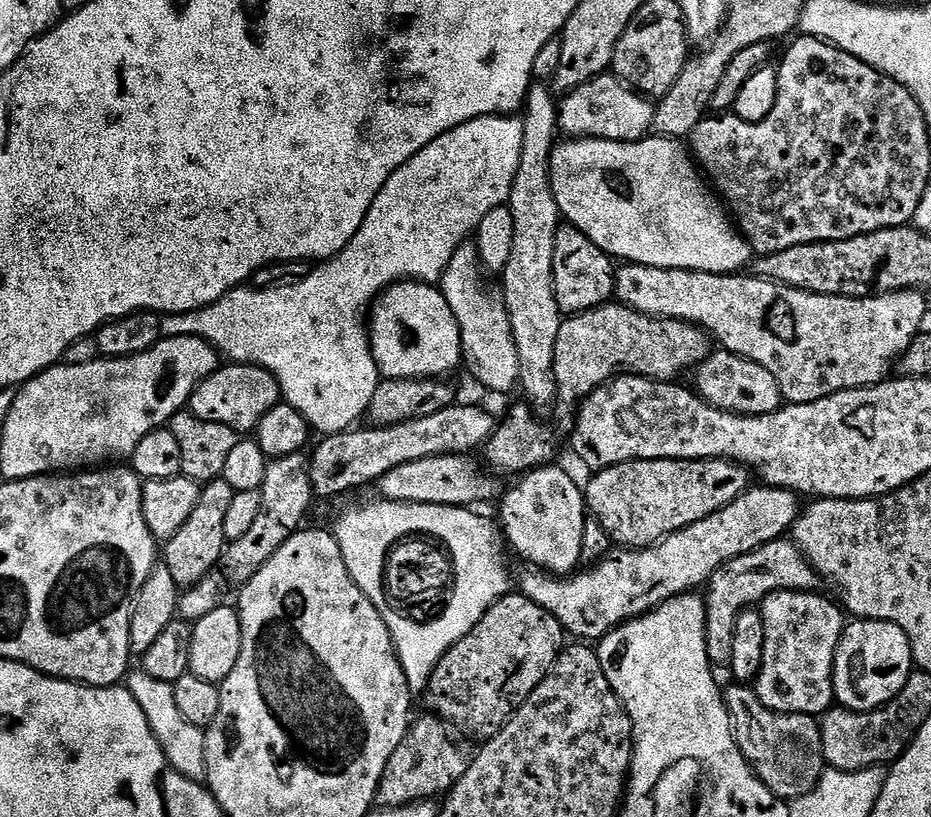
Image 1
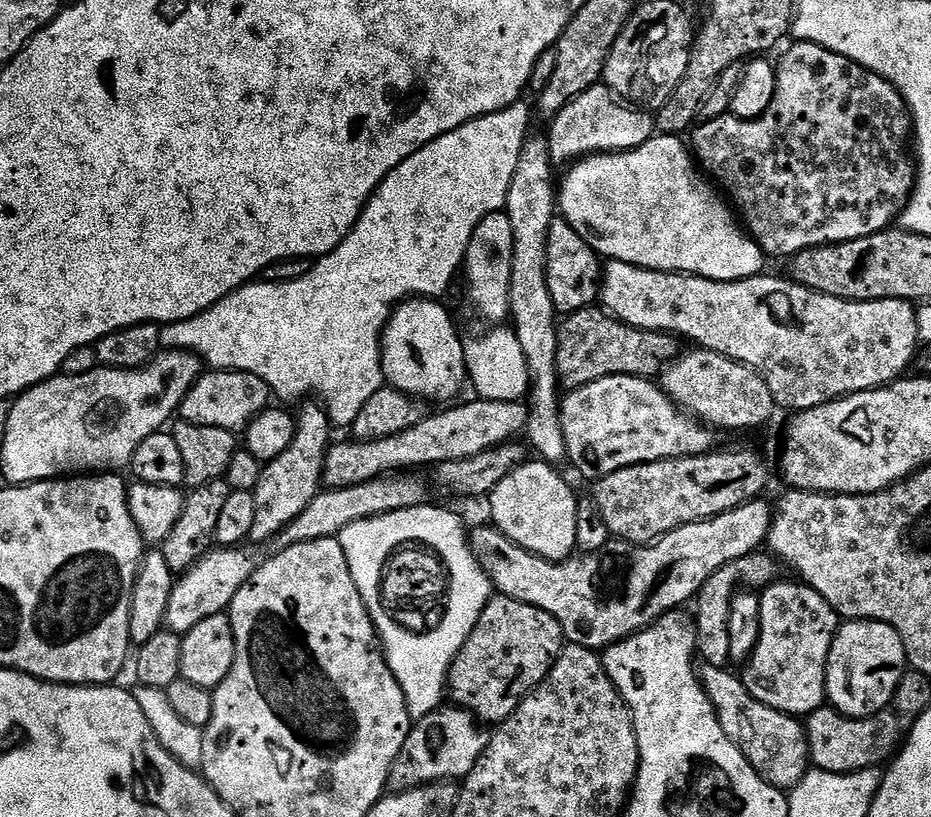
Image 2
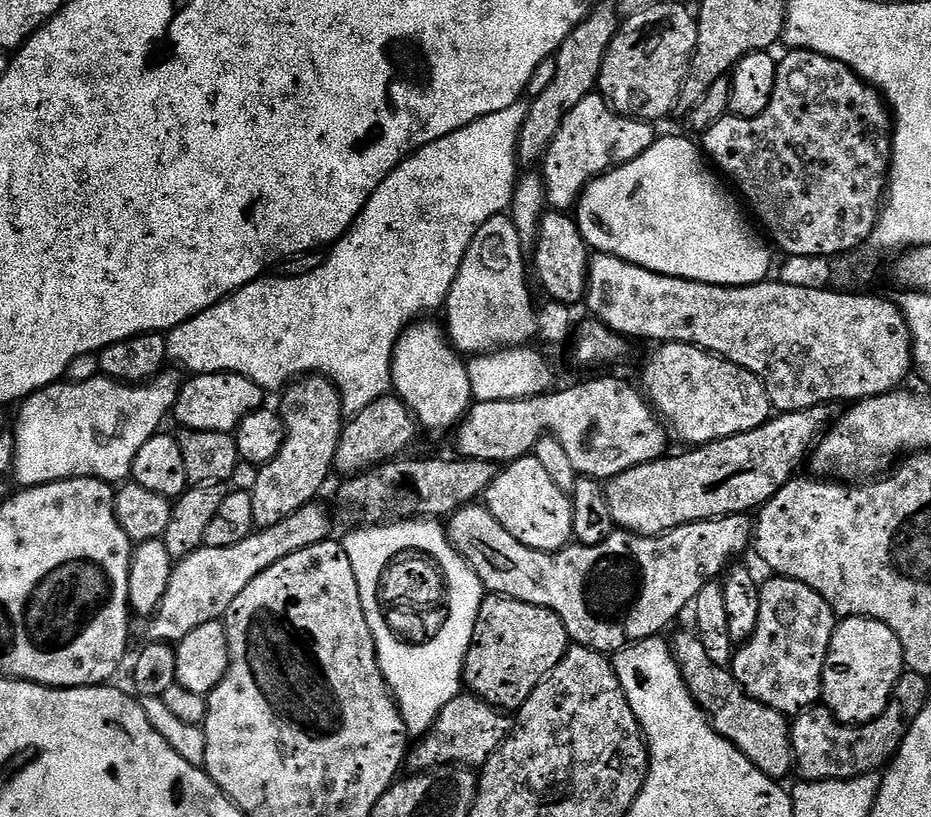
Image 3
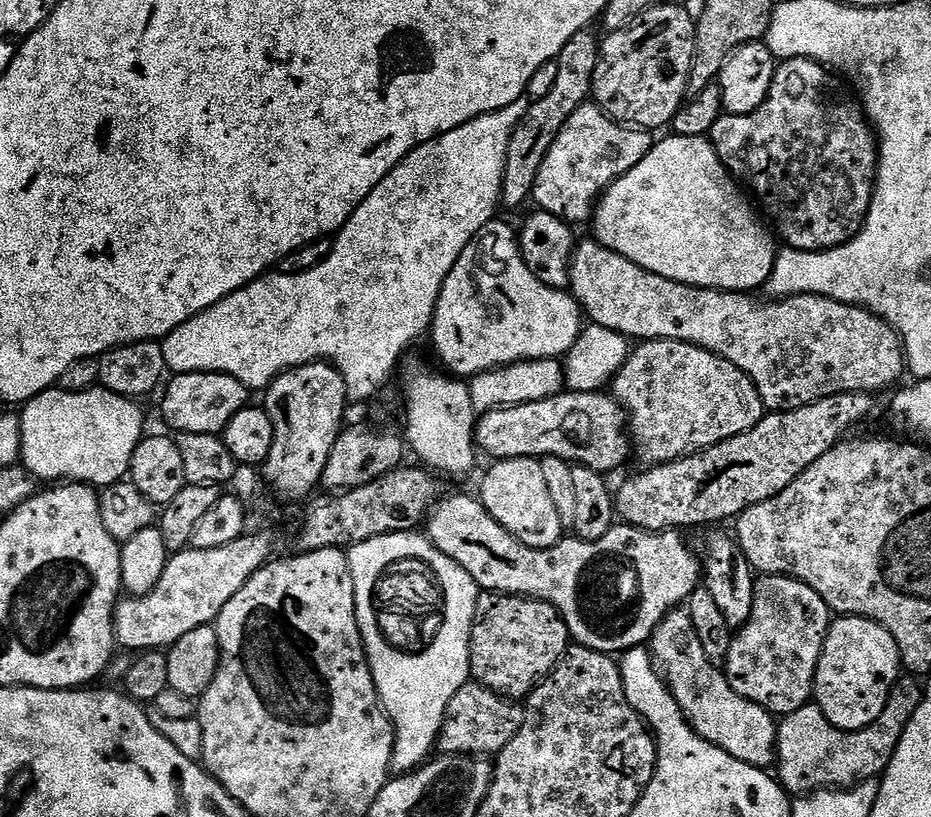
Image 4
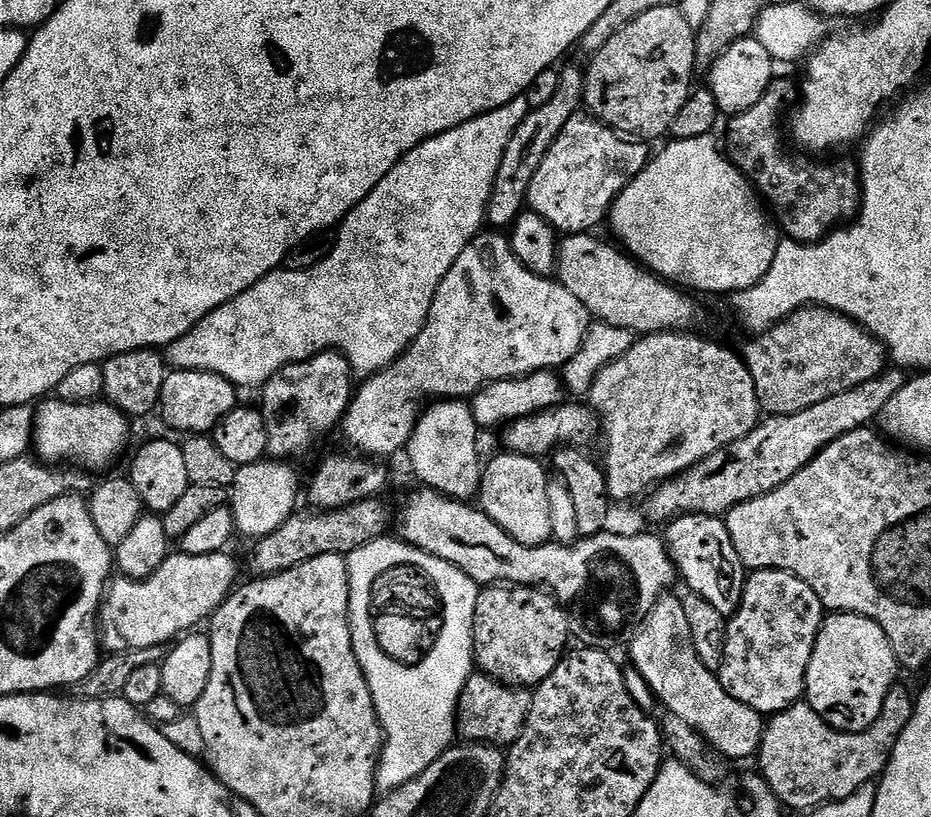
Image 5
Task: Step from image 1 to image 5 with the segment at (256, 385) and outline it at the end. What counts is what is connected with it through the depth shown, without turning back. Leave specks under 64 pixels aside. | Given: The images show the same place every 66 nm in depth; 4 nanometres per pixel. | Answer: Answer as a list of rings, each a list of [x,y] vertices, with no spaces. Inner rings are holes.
[[[181,368],[169,371],[167,378],[162,382],[162,394],[158,405],[158,416],[161,416],[176,432],[183,434],[208,434],[238,407],[238,389],[222,374],[203,372],[202,370],[182,370]]]

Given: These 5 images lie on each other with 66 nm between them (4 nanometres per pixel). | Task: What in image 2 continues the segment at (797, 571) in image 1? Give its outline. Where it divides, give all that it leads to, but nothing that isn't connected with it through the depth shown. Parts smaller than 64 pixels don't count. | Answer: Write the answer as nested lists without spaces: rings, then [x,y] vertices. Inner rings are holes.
[[[753,554],[743,556],[734,562],[726,562],[710,578],[706,578],[704,585],[694,597],[696,612],[694,611],[694,627],[696,630],[696,651],[704,664],[715,668],[728,668],[730,664],[730,606],[736,593],[741,590],[763,590],[773,583],[773,561],[767,555]]]

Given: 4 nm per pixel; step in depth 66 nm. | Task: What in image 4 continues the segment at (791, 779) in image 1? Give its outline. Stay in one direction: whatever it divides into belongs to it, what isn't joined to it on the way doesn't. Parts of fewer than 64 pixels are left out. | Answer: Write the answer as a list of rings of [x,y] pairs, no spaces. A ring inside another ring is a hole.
[[[673,610],[662,618],[662,622],[654,630],[650,641],[652,662],[656,665],[656,671],[664,677],[665,684],[674,694],[678,706],[684,711],[688,723],[695,728],[703,740],[716,744],[726,754],[738,758],[738,762],[746,762],[755,768],[771,769],[777,763],[776,758],[776,729],[777,717],[767,712],[762,706],[742,698],[742,694],[735,692],[730,686],[727,675],[717,665],[706,658],[706,650],[702,650],[702,642],[698,639],[698,630],[694,630],[692,619],[687,610]]]

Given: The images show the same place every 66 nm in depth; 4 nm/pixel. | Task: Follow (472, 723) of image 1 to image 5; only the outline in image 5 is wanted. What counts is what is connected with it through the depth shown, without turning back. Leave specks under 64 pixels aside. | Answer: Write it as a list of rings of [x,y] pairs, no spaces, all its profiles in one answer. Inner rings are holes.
[[[484,586],[480,589],[478,606],[474,614],[472,654],[474,664],[483,675],[492,676],[504,684],[535,686],[550,674],[566,655],[570,641],[570,616],[563,604],[551,592],[540,586]]]

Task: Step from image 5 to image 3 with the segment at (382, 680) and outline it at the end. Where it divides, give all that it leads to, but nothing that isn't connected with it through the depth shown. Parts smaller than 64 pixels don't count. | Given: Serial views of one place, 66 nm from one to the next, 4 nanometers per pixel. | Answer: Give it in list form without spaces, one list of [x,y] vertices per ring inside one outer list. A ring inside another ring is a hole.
[[[417,518],[357,526],[345,536],[348,537],[343,537],[342,543],[346,558],[350,558],[350,566],[354,566],[354,578],[358,578],[358,594],[408,592],[412,588],[422,588],[422,592],[432,592],[448,602],[444,631],[429,648],[404,648],[387,633],[384,623],[378,624],[378,636],[374,636],[378,666],[396,699],[404,725],[409,733],[426,733],[438,718],[442,706],[461,695],[464,659],[474,638],[474,626],[486,595],[484,584],[456,553],[448,540],[445,525],[439,519]]]

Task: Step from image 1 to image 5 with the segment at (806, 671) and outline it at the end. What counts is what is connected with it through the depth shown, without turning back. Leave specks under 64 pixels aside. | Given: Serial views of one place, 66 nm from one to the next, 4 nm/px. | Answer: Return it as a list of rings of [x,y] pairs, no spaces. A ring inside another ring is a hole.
[[[777,568],[753,571],[745,579],[744,594],[738,610],[728,620],[724,661],[718,673],[724,689],[738,702],[746,702],[754,710],[771,718],[777,712],[801,703],[805,699],[806,670],[810,666],[810,654],[814,654],[814,642],[818,642],[820,628],[824,624],[826,609],[823,602],[798,578]]]

